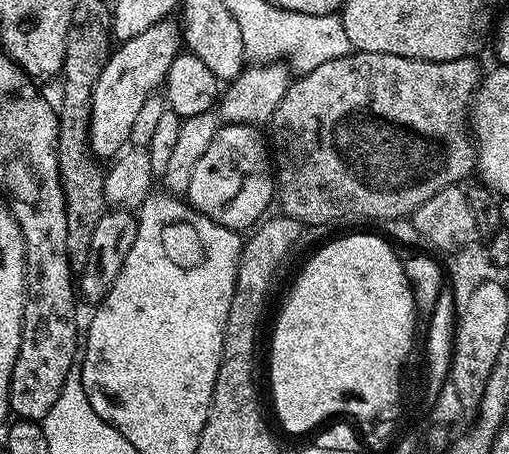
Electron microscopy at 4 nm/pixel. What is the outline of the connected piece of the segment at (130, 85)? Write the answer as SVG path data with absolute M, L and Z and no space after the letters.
M166 19L120 42L110 52L103 71L99 71L89 108L89 152L94 157L116 158L130 144L131 123L135 123L140 108L149 96L164 86L167 71L182 49L182 26L176 20Z

